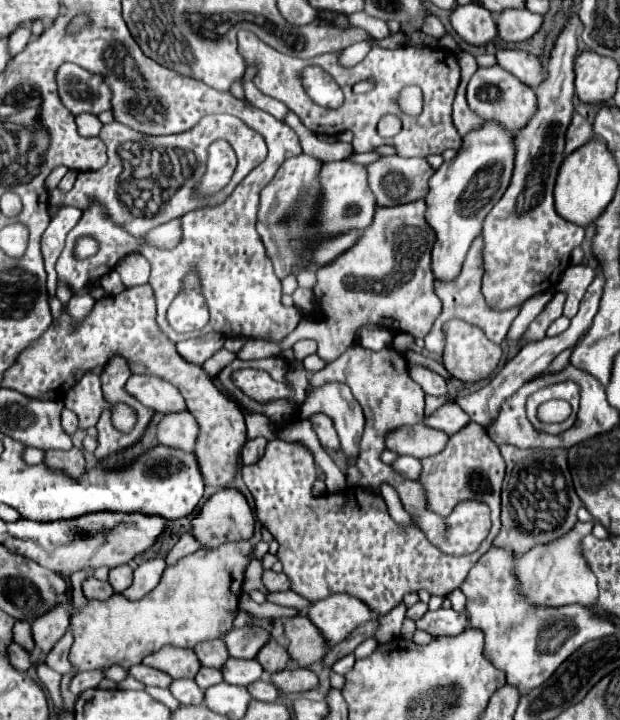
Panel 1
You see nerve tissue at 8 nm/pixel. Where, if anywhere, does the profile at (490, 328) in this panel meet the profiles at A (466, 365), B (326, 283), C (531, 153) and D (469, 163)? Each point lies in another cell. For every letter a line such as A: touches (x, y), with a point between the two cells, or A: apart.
A: touches (472, 325)
B: touches (441, 308)
C: touches (481, 279)
D: touches (461, 265)

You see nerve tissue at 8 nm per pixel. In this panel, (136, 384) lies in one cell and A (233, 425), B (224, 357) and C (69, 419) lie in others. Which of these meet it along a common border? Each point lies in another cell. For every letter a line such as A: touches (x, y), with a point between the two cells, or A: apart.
A: touches (168, 383)
B: apart
C: apart

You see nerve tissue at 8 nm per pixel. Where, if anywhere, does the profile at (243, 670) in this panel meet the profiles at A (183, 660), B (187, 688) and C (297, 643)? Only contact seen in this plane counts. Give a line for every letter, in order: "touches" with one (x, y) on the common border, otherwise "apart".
A: apart
B: apart
C: apart

